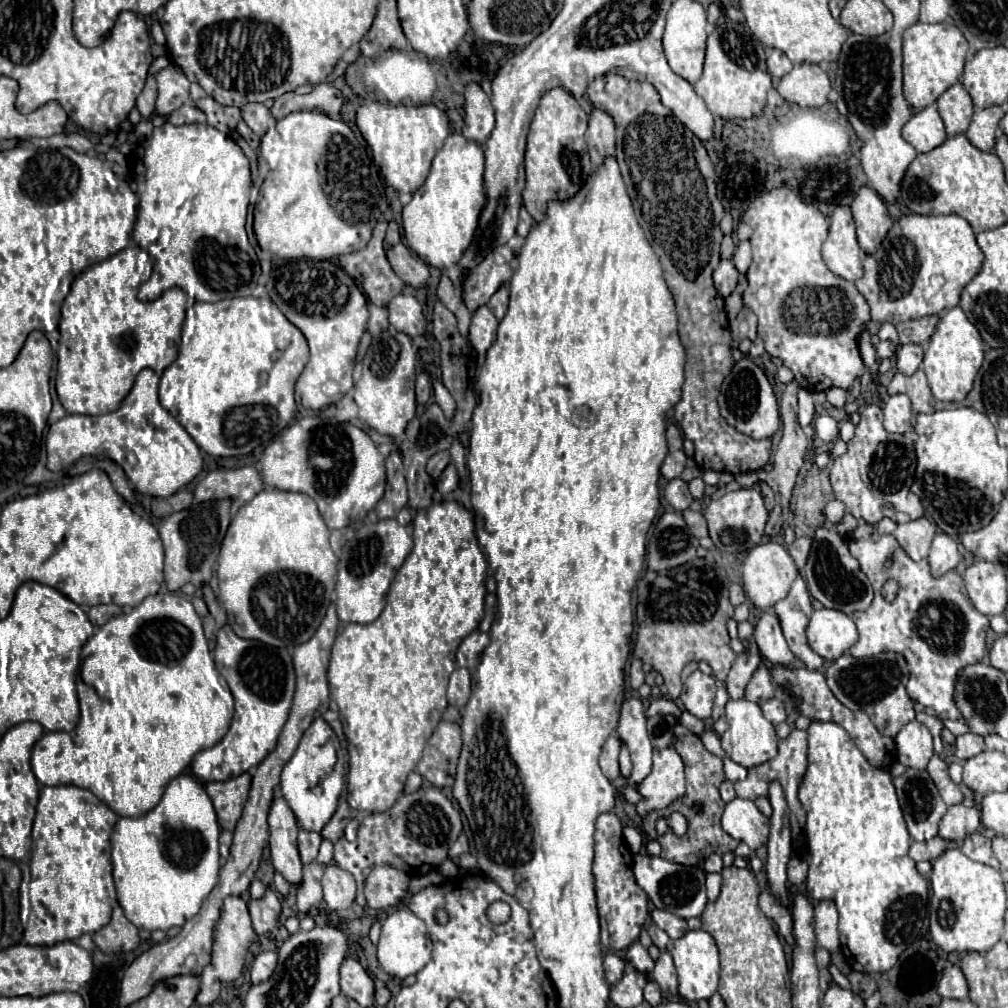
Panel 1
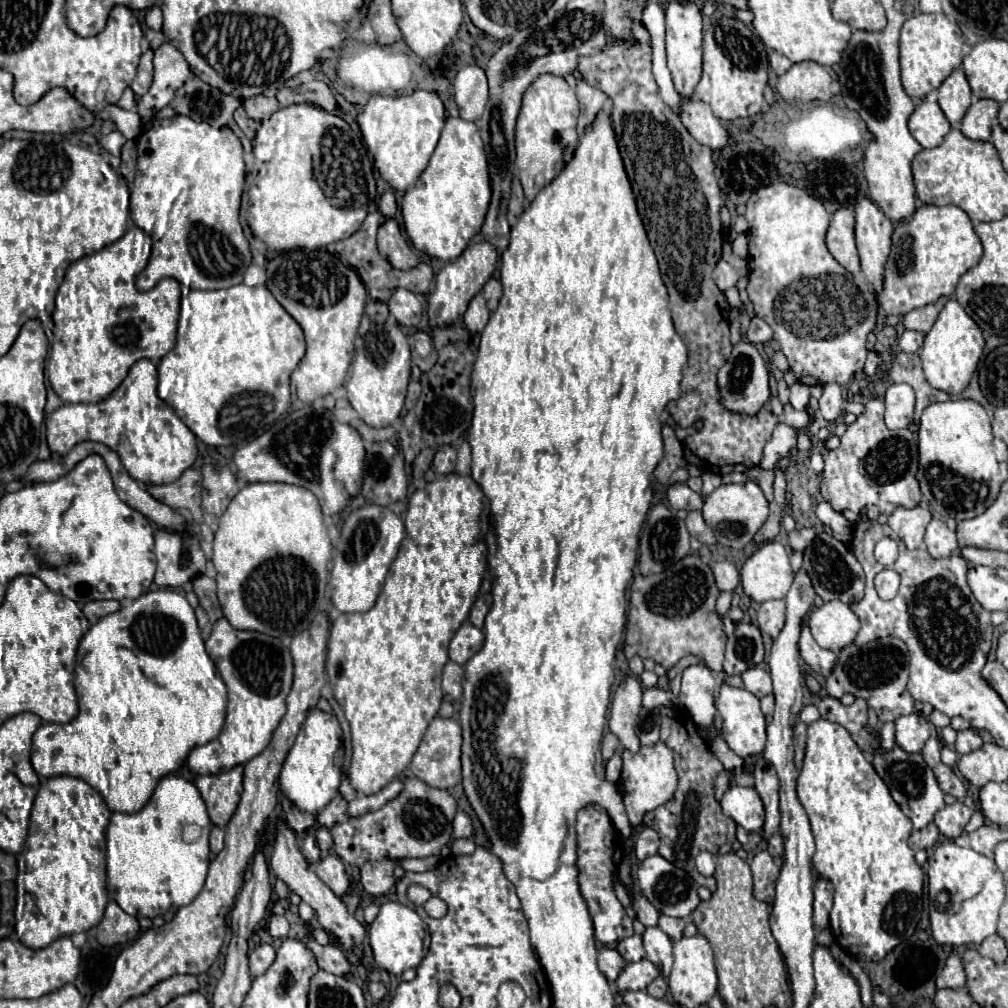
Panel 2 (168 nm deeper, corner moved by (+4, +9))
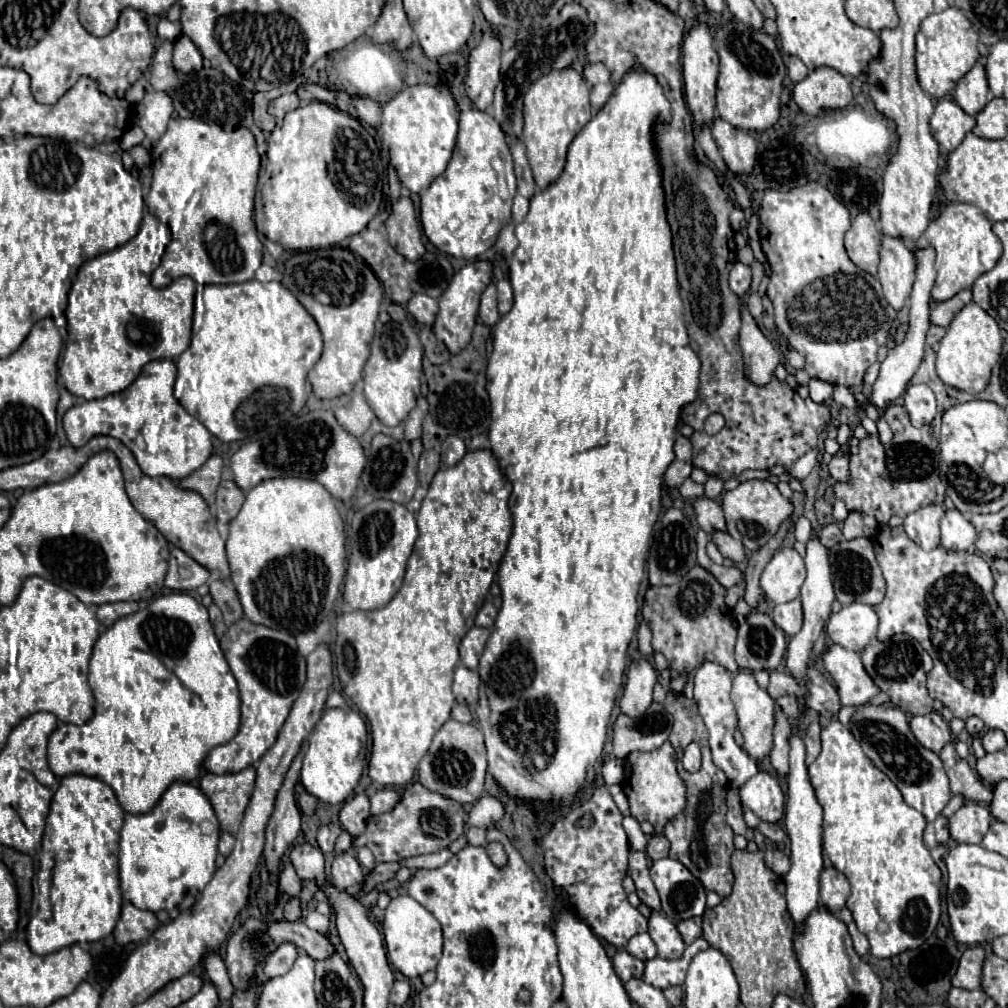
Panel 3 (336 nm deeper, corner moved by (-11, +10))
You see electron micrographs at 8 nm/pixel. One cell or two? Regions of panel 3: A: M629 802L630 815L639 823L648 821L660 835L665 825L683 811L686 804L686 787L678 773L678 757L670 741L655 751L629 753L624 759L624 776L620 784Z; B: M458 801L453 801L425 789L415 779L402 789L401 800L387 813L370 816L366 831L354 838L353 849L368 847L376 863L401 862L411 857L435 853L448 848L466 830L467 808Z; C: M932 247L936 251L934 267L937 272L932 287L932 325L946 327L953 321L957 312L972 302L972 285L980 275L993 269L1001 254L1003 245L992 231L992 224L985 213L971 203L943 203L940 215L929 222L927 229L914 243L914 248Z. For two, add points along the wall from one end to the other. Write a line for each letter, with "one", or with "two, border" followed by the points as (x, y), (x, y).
A: one
B: one
C: two, border (971, 290), (961, 290), (945, 300), (933, 303)

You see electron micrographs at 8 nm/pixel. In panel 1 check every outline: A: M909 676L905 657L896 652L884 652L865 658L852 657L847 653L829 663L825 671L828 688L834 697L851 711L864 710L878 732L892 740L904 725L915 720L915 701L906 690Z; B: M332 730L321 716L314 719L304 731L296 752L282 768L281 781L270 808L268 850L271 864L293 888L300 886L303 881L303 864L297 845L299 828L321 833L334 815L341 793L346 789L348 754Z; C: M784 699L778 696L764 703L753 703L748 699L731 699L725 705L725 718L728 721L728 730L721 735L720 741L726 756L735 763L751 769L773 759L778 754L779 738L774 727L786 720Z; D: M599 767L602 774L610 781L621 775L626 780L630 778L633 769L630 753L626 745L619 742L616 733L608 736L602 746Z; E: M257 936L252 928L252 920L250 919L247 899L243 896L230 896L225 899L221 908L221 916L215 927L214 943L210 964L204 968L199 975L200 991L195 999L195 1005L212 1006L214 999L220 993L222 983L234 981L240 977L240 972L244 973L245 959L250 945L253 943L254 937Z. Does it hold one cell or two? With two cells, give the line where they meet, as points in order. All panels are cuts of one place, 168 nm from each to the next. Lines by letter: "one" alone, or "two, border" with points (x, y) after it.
A: one
B: two, border (278, 789), (280, 790), (281, 797), (292, 811), (299, 827)
C: two, border (761, 704), (761, 713), (775, 725)
D: two, border (621, 744), (618, 753), (618, 767), (621, 774)
E: one

